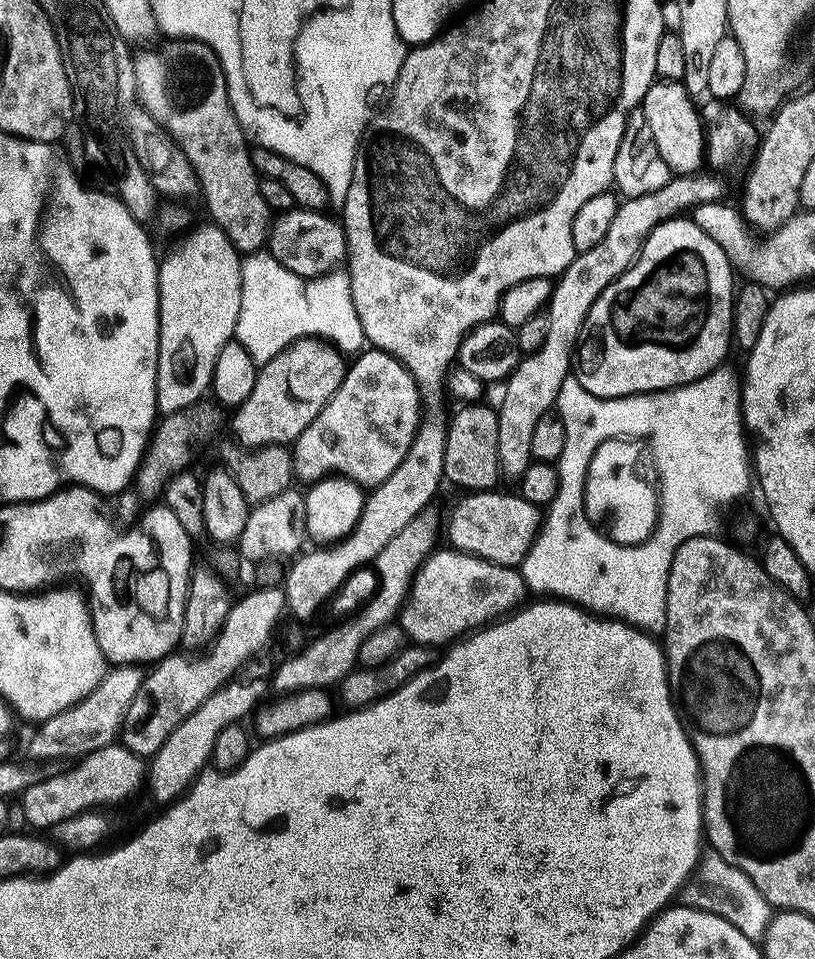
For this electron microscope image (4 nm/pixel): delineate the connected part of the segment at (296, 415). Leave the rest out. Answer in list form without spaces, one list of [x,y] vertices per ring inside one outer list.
[[[308,338],[291,345],[259,369],[253,393],[233,415],[232,428],[238,444],[246,450],[293,445],[341,389],[347,369],[338,348],[325,341]]]

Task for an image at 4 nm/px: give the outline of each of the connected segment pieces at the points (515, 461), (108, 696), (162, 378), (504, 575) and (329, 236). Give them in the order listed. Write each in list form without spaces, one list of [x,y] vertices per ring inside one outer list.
[[[709,173],[676,176],[661,191],[623,201],[606,238],[596,248],[577,255],[575,262],[564,271],[552,294],[550,304],[552,308],[556,307],[557,316],[556,321],[555,318],[551,321],[545,344],[525,355],[503,385],[504,401],[498,404],[498,458],[501,473],[507,479],[509,476],[512,482],[518,482],[533,464],[534,434],[538,430],[538,422],[542,422],[542,418],[546,418],[560,403],[562,386],[574,372],[581,322],[590,314],[594,302],[602,298],[604,289],[636,264],[654,229],[667,220],[692,212],[697,206],[721,203],[726,198],[726,184],[718,177],[721,175]]]
[[[116,666],[81,704],[67,708],[62,714],[43,721],[40,733],[32,740],[32,756],[36,760],[72,760],[91,756],[121,739],[124,719],[134,698],[144,685],[145,673],[136,666]]]
[[[207,224],[196,232],[191,231],[188,237],[178,248],[174,249],[167,258],[161,261],[159,274],[159,354],[158,354],[158,386],[156,387],[156,408],[161,417],[173,416],[182,413],[188,408],[196,407],[211,391],[214,367],[217,366],[218,357],[225,346],[230,344],[236,335],[237,324],[242,310],[243,286],[243,257],[237,248],[230,242],[228,236],[215,224]]]
[[[437,550],[425,560],[423,568],[416,573],[412,590],[408,594],[408,599],[404,601],[404,607],[398,617],[398,624],[413,645],[433,650],[439,649],[439,644],[451,645],[471,633],[480,631],[481,628],[487,628],[496,621],[503,620],[505,616],[511,616],[529,599],[527,596],[530,596],[523,571],[498,566],[477,556],[469,556],[466,552],[447,551]]]
[[[293,210],[283,213],[273,223],[270,255],[302,279],[314,280],[335,273],[347,261],[348,236],[343,227],[337,221],[335,224],[324,212]]]

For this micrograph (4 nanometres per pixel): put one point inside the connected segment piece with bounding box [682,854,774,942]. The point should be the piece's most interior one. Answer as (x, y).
(718, 888)

